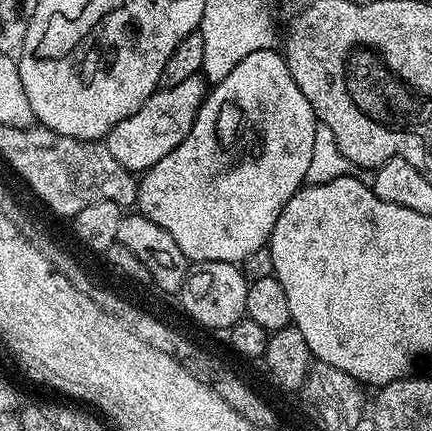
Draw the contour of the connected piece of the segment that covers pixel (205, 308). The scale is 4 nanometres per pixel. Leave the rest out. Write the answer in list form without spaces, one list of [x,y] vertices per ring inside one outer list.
[[[271,49],[248,53],[224,81],[213,84],[198,110],[198,131],[194,131],[194,135],[188,133],[190,143],[186,143],[186,147],[176,145],[176,149],[165,156],[166,163],[206,163],[206,159],[210,159],[210,163],[214,163],[214,159],[226,163],[226,159],[242,155],[242,139],[250,139],[250,159],[242,163],[246,179],[206,179],[206,175],[198,175],[198,179],[147,179],[143,174],[138,184],[136,207],[139,214],[168,230],[189,262],[202,263],[187,274],[182,285],[180,298],[187,313],[200,326],[215,327],[222,332],[239,323],[246,313],[248,280],[238,264],[249,254],[256,253],[256,249],[269,244],[276,217],[280,217],[284,205],[288,205],[291,197],[306,183],[308,165],[312,161],[312,140],[319,125],[312,105],[308,105],[308,97],[300,93],[300,85],[292,81],[285,58],[276,52]]]

